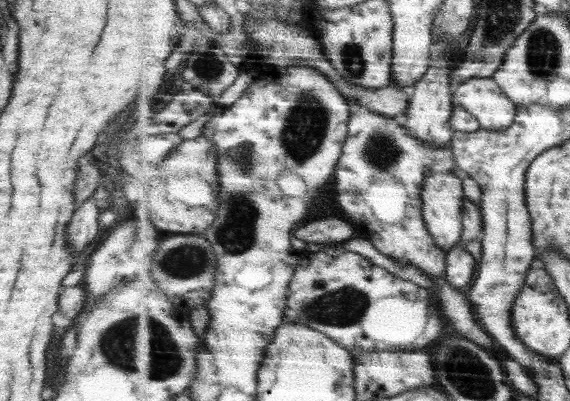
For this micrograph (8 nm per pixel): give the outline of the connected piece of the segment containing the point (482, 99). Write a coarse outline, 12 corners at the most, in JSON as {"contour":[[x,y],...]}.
{"contour":[[494,76],[462,83],[456,96],[483,128],[500,132],[518,105]]}

